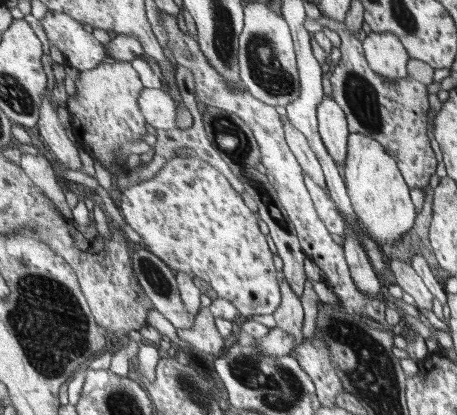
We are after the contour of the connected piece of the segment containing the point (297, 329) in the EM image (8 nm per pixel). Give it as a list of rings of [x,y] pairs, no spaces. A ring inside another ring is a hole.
[[[286,278],[282,280],[282,302],[273,314],[275,322],[282,330],[295,336],[295,343],[300,346],[304,342],[303,326],[305,308],[303,300],[292,290]]]

